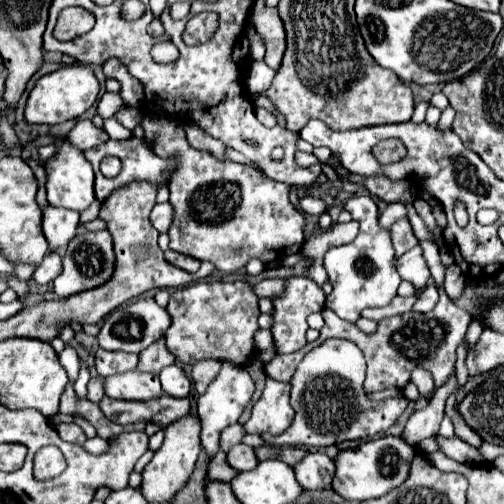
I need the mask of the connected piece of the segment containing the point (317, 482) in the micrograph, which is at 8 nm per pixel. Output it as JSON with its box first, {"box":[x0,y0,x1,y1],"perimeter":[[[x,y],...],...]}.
{"box":[294,452,334,490],"perimeter":[[[310,452],[302,462],[294,466],[298,482],[306,490],[320,490],[320,488],[332,488],[332,474],[334,460],[328,458],[322,452]]]}

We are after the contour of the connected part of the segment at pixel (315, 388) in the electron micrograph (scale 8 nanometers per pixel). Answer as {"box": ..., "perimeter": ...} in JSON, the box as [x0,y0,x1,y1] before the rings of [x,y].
{"box":[262,340,408,448],"perimeter":[[[324,340],[312,352],[304,356],[294,378],[290,404],[296,410],[292,426],[278,434],[262,434],[270,446],[304,446],[322,448],[344,440],[368,440],[384,434],[398,416],[406,410],[408,400],[404,396],[374,402],[366,396],[362,382],[366,376],[366,360],[360,348],[348,340]]]}

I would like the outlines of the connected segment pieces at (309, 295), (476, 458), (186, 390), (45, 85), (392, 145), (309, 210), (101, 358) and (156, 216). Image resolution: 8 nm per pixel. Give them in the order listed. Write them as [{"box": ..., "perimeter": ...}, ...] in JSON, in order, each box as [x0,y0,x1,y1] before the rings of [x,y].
[{"box":[272,276,326,354],"perimeter":[[[294,276],[288,278],[288,286],[282,298],[274,300],[274,308],[276,312],[274,316],[274,326],[272,326],[272,334],[274,334],[274,342],[278,346],[278,354],[290,354],[300,350],[306,344],[306,330],[308,330],[308,322],[306,318],[312,312],[320,312],[324,308],[324,300],[326,294],[322,292],[322,288],[318,284],[314,284],[312,280],[308,280],[306,276]]]},{"box":[436,434,486,464],"perimeter":[[[438,434],[436,440],[438,440],[440,450],[442,450],[448,458],[454,458],[454,460],[460,462],[460,464],[482,464],[482,462],[486,462],[486,460],[482,458],[482,454],[478,452],[478,448],[466,444],[466,442],[460,440],[458,436],[444,438],[444,436]]]},{"box":[160,364,190,398],"perimeter":[[[172,364],[160,372],[160,382],[162,382],[162,390],[168,396],[186,398],[190,394],[190,380],[186,378],[184,370],[176,364]]]},{"box":[26,64,100,124],"perimeter":[[[72,64],[72,66],[62,66],[56,72],[50,72],[46,76],[42,76],[36,86],[32,88],[30,96],[28,96],[28,104],[26,104],[26,122],[28,124],[64,124],[66,120],[74,120],[80,114],[84,114],[98,98],[98,90],[100,84],[92,72],[90,66],[80,66],[80,64]]]},{"box":[372,140,406,164],"perimeter":[[[382,140],[372,148],[372,154],[380,164],[392,164],[400,162],[406,156],[406,148],[400,140]]]},{"box":[299,196,327,215],"perimeter":[[[304,196],[301,198],[299,205],[304,213],[311,215],[319,215],[327,211],[327,204],[323,200],[312,196]]]},{"box":[96,348,138,376],"perimeter":[[[102,348],[96,352],[96,370],[100,376],[112,376],[112,374],[134,370],[136,364],[138,364],[138,354],[108,352]]]},{"box":[150,202,172,232],"perimeter":[[[166,202],[166,204],[156,204],[152,214],[150,214],[150,220],[152,220],[152,226],[158,230],[158,232],[166,232],[170,228],[170,222],[168,218],[172,218],[172,206]]]}]

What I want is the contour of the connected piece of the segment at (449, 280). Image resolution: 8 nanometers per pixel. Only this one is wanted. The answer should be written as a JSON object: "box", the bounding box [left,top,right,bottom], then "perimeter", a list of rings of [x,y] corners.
{"box":[444,264,466,300],"perimeter":[[[456,264],[444,266],[444,290],[452,300],[456,300],[462,294],[464,284],[466,284],[466,276]]]}

